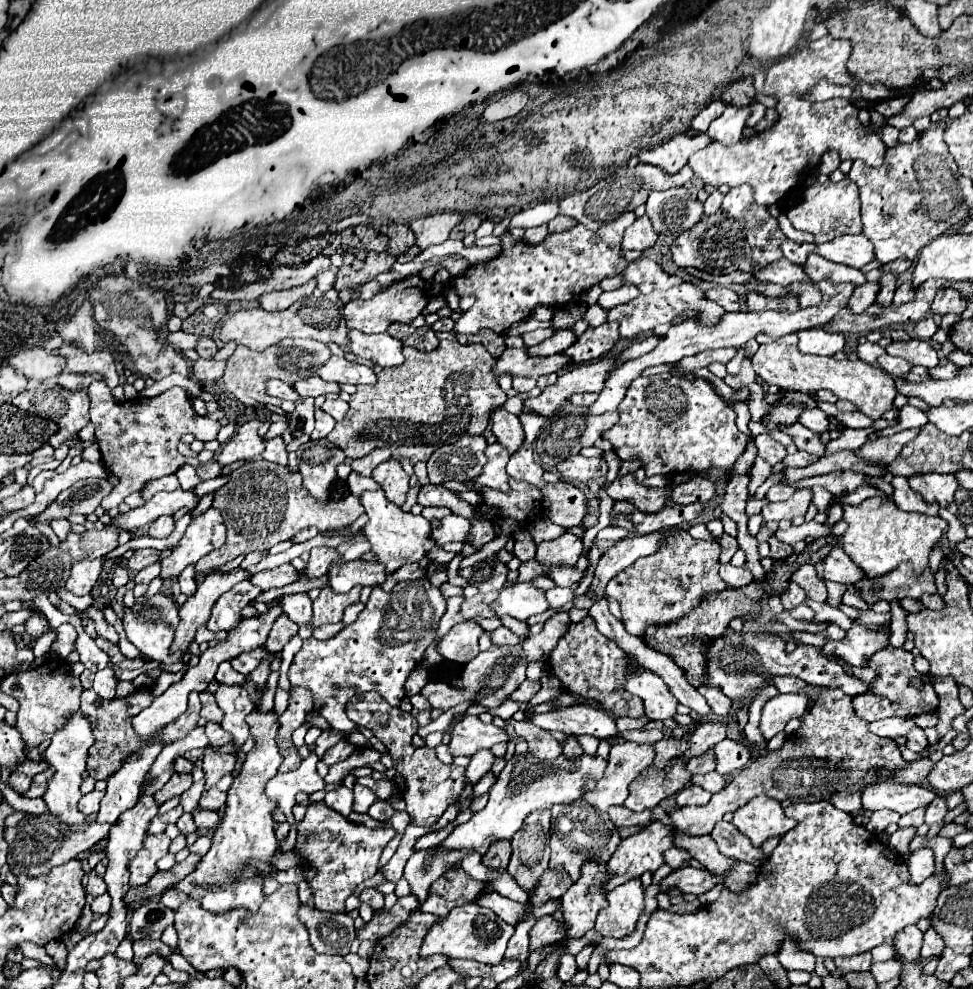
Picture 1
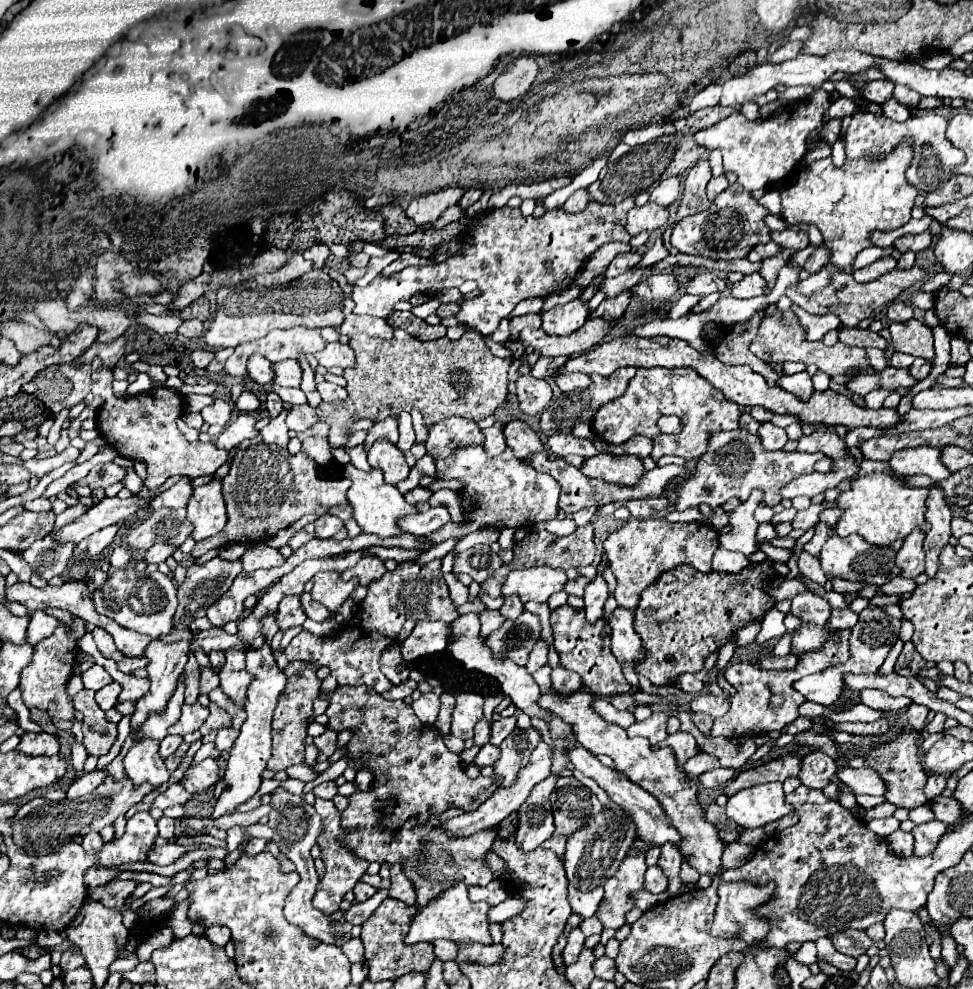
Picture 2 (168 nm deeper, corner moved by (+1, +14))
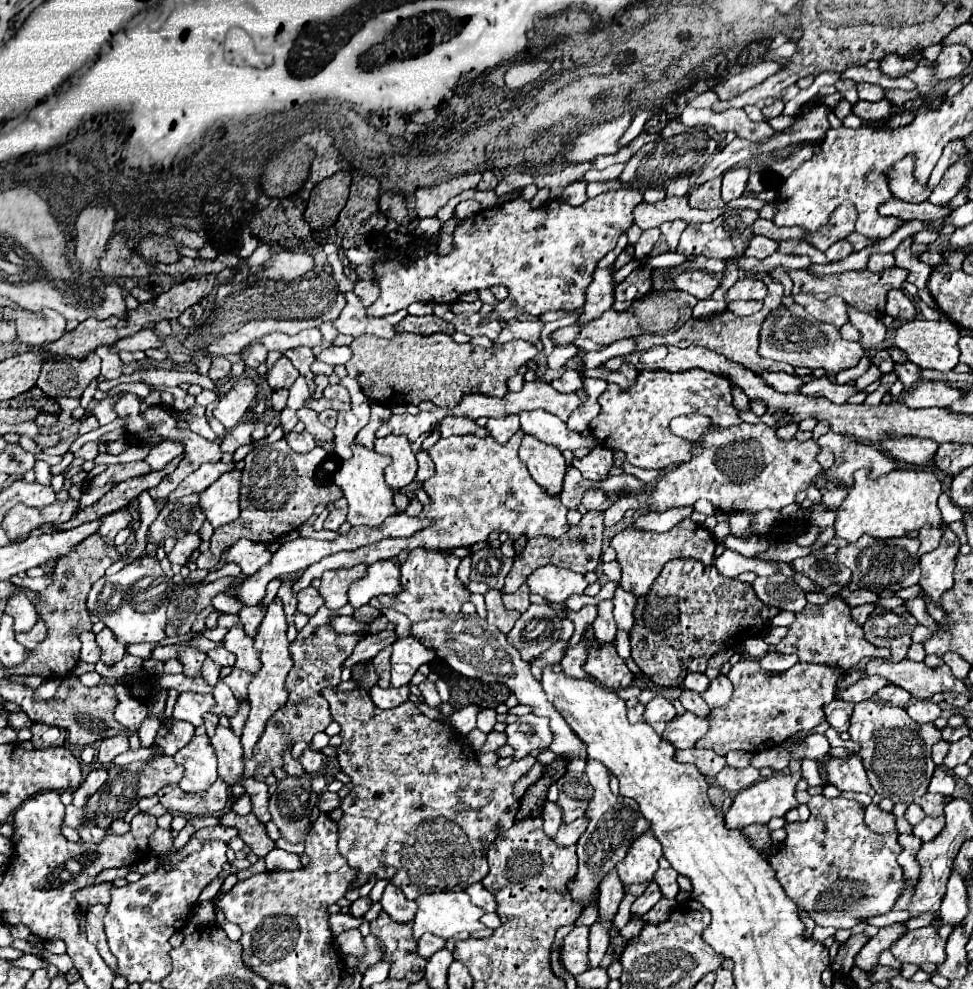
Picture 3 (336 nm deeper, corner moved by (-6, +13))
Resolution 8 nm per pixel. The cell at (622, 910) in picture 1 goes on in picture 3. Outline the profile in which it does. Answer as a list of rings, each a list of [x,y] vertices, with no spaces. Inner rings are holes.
[[[651,831],[641,833],[631,843],[631,849],[627,851],[627,857],[623,861],[619,861],[619,865],[615,865],[623,885],[651,881],[651,877],[659,869],[657,861],[659,861],[661,855],[663,855],[663,849],[661,849],[659,841],[655,841],[653,833]]]

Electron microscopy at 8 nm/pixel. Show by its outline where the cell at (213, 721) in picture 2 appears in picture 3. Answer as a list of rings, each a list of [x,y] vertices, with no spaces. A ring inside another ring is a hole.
[[[219,681],[215,687],[213,687],[213,695],[215,695],[215,707],[213,707],[213,713],[215,715],[227,715],[227,717],[233,717],[237,713],[237,697],[231,693],[231,689]]]

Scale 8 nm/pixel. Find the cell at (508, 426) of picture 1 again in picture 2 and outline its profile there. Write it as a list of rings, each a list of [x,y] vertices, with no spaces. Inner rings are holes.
[[[516,416],[504,424],[504,436],[506,436],[506,444],[514,450],[514,456],[518,460],[524,460],[532,452],[544,450],[538,434],[524,420]]]

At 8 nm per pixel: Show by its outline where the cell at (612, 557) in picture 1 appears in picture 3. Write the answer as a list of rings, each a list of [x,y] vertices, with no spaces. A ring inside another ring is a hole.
[[[601,601],[597,605],[599,615],[593,621],[593,633],[599,643],[613,643],[615,641],[615,619],[613,619],[613,603]]]

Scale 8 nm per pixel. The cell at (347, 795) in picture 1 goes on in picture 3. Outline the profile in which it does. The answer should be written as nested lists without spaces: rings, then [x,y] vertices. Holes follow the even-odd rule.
[[[325,791],[321,797],[319,797],[319,811],[321,813],[331,813],[333,809],[339,807],[339,795],[337,793],[331,793],[331,791]]]

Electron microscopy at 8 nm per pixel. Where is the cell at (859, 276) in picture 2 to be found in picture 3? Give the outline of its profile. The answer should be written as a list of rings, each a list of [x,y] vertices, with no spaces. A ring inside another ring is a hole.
[[[873,253],[873,255],[869,255],[869,263],[867,263],[869,271],[881,273],[889,267],[893,267],[893,253]]]

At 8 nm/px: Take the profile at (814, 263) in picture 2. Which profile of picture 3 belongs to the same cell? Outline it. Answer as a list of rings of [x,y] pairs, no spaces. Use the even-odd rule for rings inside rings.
[[[839,241],[839,243],[831,245],[831,247],[825,251],[825,255],[827,255],[829,261],[841,261],[841,259],[849,257],[851,253],[853,253],[853,245],[851,245],[849,241]]]

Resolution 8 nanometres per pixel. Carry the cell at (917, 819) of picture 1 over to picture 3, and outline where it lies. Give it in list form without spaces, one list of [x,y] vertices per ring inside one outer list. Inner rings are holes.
[[[861,701],[855,705],[849,735],[851,741],[861,747],[857,755],[863,759],[863,767],[875,793],[891,799],[893,803],[913,803],[913,799],[927,793],[935,769],[931,747],[941,739],[941,731],[935,729],[933,723],[915,723],[903,707],[881,705],[879,701]]]

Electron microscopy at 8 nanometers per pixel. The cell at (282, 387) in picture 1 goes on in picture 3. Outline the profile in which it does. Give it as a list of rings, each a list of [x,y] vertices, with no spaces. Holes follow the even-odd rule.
[[[251,343],[247,349],[249,349],[249,353],[245,353],[245,351],[239,353],[241,361],[245,361],[247,367],[259,367],[261,363],[265,363],[267,349],[263,349],[259,343]]]

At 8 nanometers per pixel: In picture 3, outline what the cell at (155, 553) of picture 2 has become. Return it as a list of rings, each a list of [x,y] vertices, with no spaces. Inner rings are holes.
[[[189,533],[189,535],[185,535],[185,537],[181,537],[181,539],[177,541],[177,545],[173,547],[173,551],[167,555],[167,559],[169,559],[171,563],[177,563],[177,565],[183,567],[183,565],[187,565],[191,553],[193,553],[199,545],[201,545],[199,533]]]

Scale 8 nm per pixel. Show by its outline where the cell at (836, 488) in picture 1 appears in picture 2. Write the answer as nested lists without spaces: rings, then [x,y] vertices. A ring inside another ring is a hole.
[[[730,430],[730,432],[718,432],[710,438],[710,446],[706,454],[698,460],[696,472],[678,486],[678,502],[674,504],[676,510],[688,510],[696,508],[698,504],[708,504],[712,508],[722,506],[730,498],[746,500],[752,492],[752,488],[760,488],[764,492],[764,504],[774,506],[780,502],[780,488],[786,486],[790,480],[810,474],[814,464],[822,460],[822,454],[804,454],[804,452],[784,452],[774,450],[766,452],[760,446],[760,438],[756,434],[750,434],[746,430]]]

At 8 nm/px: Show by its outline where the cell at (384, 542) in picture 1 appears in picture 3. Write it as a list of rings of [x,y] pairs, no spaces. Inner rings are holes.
[[[351,443],[351,451],[353,457],[341,463],[341,467],[333,475],[333,483],[343,491],[343,497],[347,499],[347,507],[349,507],[347,523],[377,527],[383,523],[385,517],[395,513],[393,489],[385,483],[383,477],[383,469],[391,463],[391,459],[383,457],[381,453],[375,453],[373,449],[365,449],[363,445],[357,443]]]

